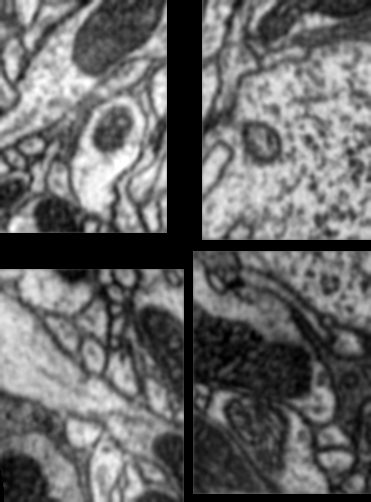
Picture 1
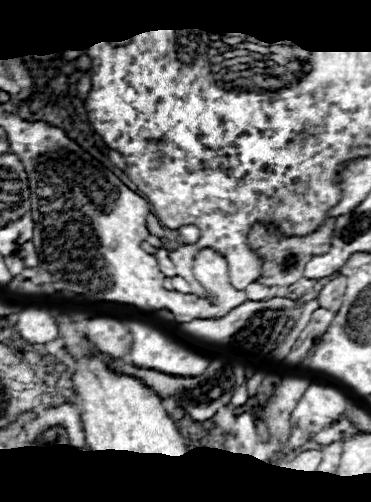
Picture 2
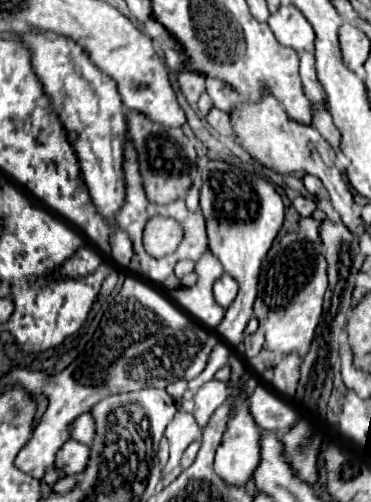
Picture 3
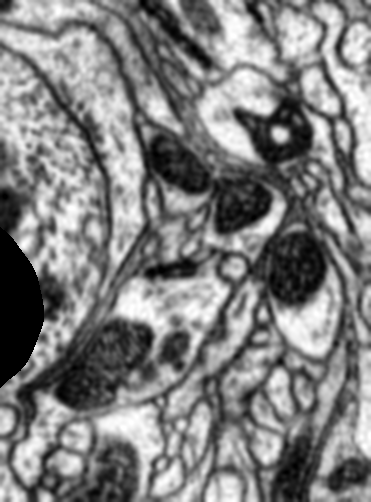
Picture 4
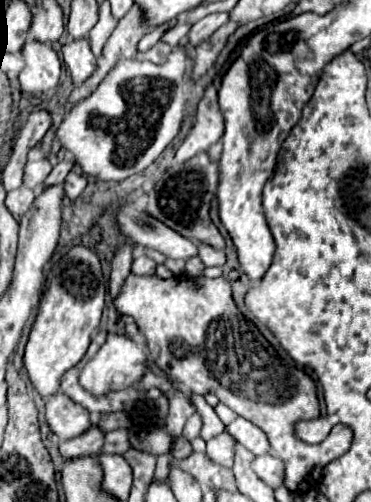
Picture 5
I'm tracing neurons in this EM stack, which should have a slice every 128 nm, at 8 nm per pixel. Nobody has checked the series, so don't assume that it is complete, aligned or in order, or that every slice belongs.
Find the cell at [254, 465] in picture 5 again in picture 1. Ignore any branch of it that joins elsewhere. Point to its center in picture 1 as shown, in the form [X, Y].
[335, 462]

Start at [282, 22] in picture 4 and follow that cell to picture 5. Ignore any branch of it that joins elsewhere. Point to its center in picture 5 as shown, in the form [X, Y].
[77, 56]

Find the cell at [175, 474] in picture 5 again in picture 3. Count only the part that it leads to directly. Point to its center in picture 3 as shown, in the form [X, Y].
[209, 398]

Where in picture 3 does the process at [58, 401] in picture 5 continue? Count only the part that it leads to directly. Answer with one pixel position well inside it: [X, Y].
[286, 370]

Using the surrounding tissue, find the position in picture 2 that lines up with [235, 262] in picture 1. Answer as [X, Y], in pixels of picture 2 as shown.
[162, 230]

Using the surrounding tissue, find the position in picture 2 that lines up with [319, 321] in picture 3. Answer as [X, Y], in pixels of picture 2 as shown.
[140, 368]

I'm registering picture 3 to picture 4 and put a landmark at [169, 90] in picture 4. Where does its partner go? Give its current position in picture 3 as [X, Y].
[170, 98]

